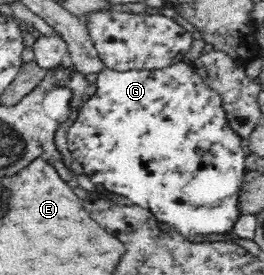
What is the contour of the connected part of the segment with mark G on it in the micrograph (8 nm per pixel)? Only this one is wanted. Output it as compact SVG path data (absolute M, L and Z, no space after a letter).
M185 62L173 63L170 67L154 70L116 71L104 68L98 73L97 81L92 87L91 96L82 105L78 116L67 132L67 145L76 162L83 166L83 173L95 185L100 183L107 191L128 197L132 203L150 209L154 217L161 223L168 223L172 229L182 235L208 235L209 233L230 233L234 224L241 216L239 212L239 193L245 174L245 155L242 150L242 140L229 125L226 112L222 106L222 98Z

